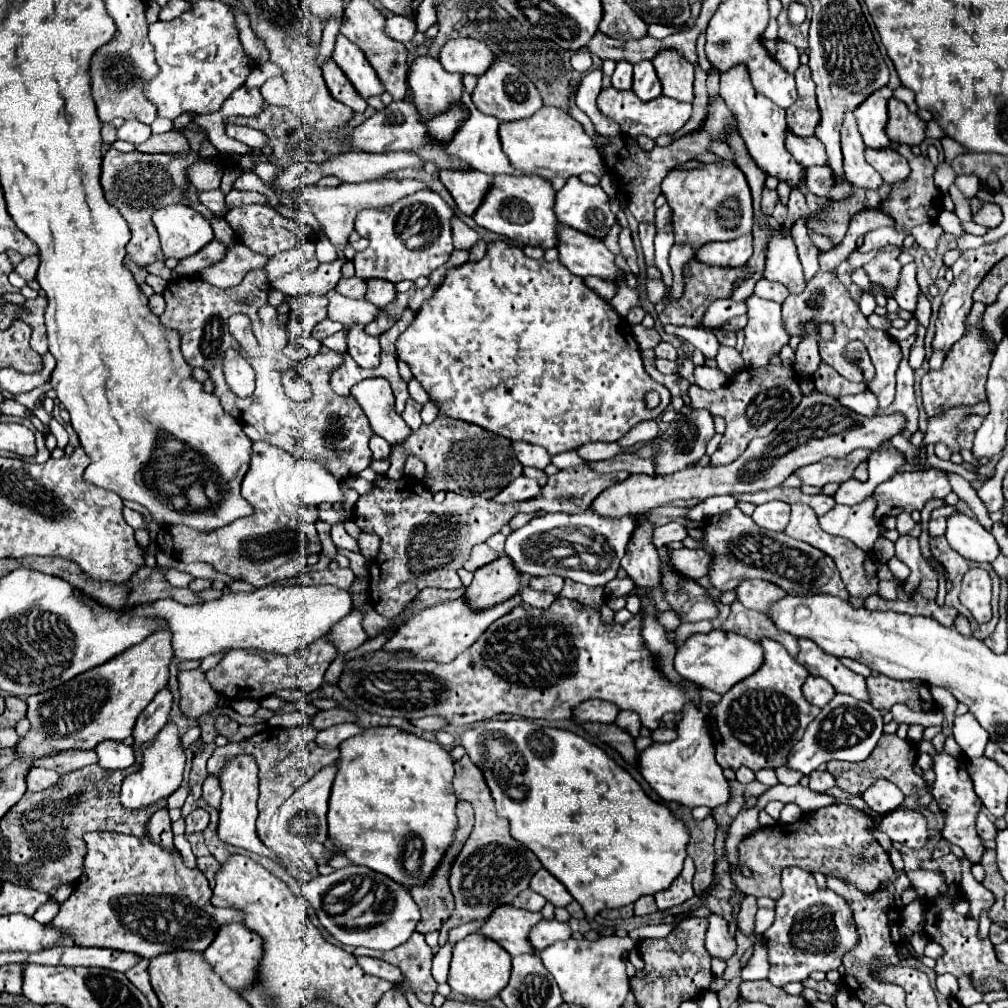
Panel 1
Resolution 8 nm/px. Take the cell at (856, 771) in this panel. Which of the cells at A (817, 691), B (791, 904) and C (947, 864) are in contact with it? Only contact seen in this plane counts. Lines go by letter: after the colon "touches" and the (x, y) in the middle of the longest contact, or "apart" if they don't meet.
A: apart
B: apart
C: apart

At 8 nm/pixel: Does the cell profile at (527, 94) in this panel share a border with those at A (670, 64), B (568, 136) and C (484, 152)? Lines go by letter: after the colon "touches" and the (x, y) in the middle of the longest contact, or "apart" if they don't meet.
A: apart
B: touches (524, 117)
C: touches (481, 111)

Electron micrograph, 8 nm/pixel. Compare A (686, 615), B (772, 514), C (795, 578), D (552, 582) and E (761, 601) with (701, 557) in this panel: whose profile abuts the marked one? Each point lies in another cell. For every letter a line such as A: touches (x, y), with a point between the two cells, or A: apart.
A: touches (678, 569)
B: apart
C: touches (712, 559)
D: apart
E: apart

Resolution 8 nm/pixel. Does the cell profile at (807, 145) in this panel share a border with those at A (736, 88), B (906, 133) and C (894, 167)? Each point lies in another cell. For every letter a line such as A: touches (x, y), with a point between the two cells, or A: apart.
A: touches (790, 153)
B: apart
C: apart

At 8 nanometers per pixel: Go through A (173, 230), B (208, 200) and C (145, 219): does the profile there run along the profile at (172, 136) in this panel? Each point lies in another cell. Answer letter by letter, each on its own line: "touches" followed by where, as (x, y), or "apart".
A: apart
B: apart
C: touches (162, 152)

